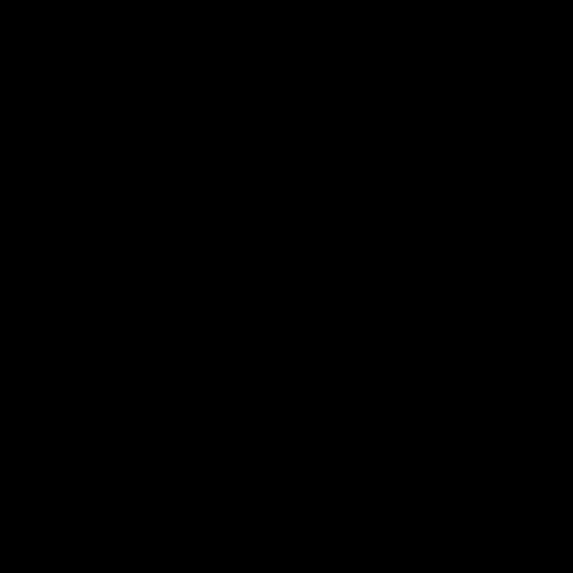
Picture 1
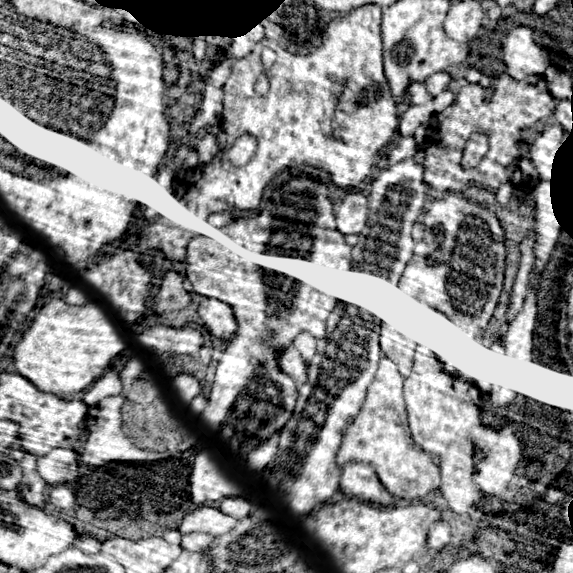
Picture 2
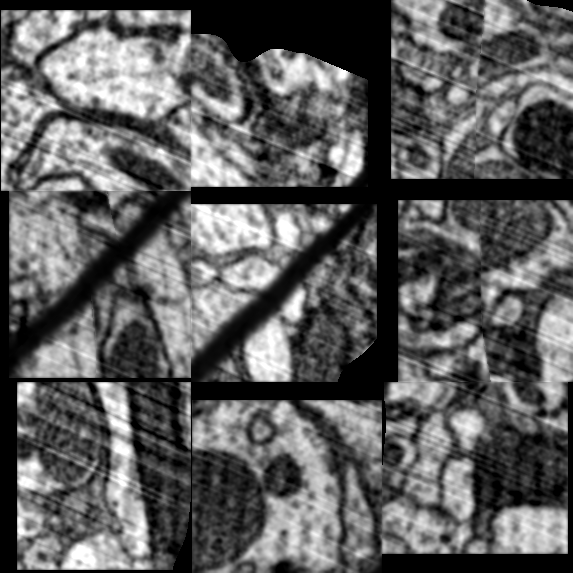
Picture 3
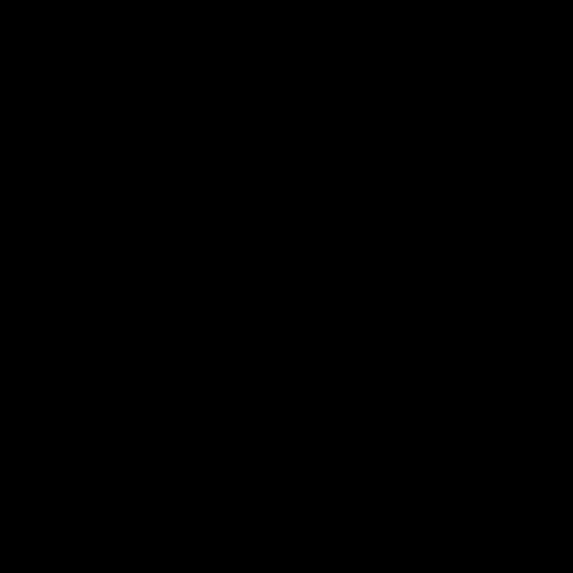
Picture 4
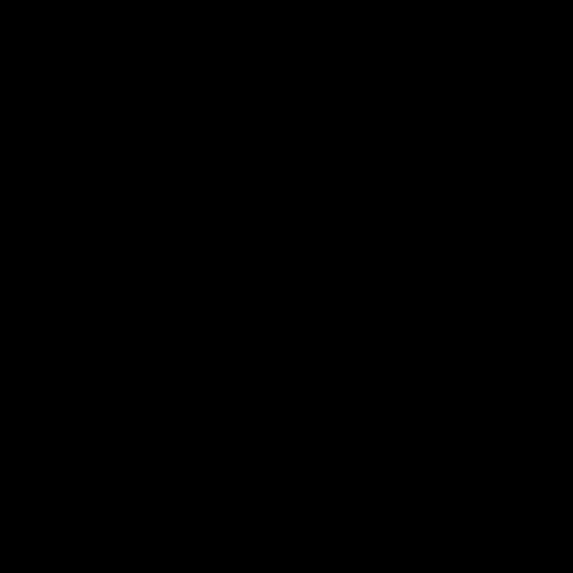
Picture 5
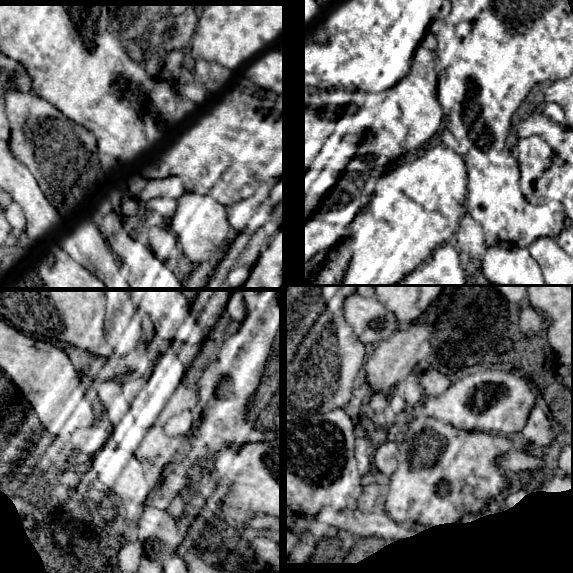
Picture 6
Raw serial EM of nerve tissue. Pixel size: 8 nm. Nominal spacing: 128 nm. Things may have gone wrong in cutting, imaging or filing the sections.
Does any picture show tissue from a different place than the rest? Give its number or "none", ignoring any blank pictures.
none

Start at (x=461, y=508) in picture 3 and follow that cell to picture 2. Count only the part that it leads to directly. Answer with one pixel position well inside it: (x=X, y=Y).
(x=59, y=468)

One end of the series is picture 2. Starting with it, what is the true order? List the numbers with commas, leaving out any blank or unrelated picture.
2, 3, 6

